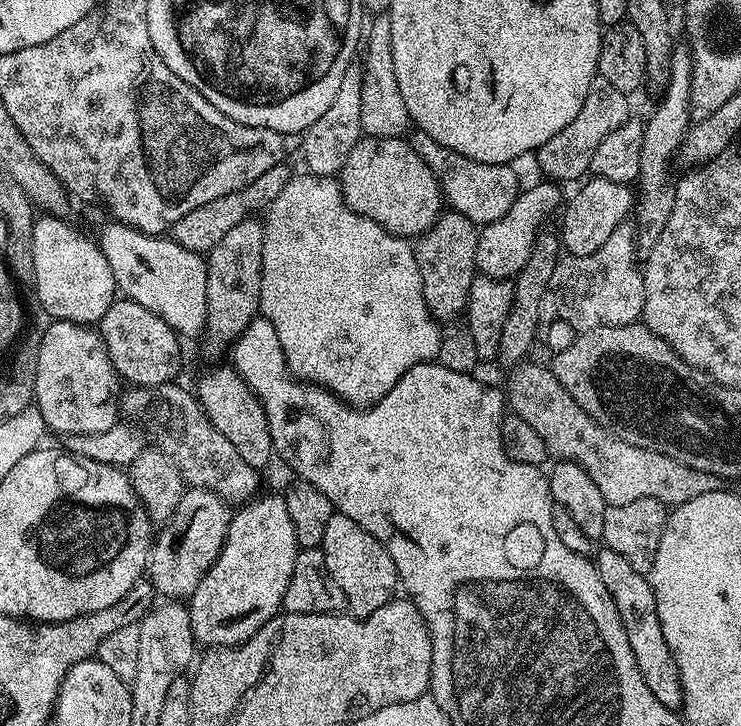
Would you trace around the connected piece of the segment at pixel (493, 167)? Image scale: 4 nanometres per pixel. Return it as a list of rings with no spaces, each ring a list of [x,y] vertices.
[[[416,130],[411,133],[412,149],[434,170],[434,178],[438,178],[440,191],[444,193],[447,207],[453,212],[470,218],[470,222],[483,226],[490,222],[498,222],[514,206],[520,196],[522,183],[516,177],[515,167],[512,164],[487,164],[474,162],[474,158],[466,158],[430,138],[430,134]]]

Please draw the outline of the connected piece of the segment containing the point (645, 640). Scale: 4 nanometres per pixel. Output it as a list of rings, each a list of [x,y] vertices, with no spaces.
[[[601,547],[595,553],[594,563],[602,578],[602,586],[606,586],[610,598],[614,598],[630,650],[634,650],[634,662],[638,662],[638,670],[646,686],[650,686],[650,694],[654,694],[662,706],[679,709],[684,702],[684,691],[678,674],[678,662],[674,662],[674,654],[670,646],[666,646],[666,638],[662,635],[662,622],[658,622],[658,606],[651,579],[645,573],[634,570],[634,566],[630,566],[622,554],[614,554],[614,550],[609,548]]]

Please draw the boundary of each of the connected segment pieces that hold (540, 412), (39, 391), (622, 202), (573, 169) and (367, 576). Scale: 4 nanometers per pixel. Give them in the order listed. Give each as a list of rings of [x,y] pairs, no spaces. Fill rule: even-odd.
[[[521,362],[511,369],[506,387],[506,404],[511,415],[522,418],[546,442],[549,457],[573,460],[582,466],[602,492],[607,505],[626,506],[638,498],[658,498],[665,506],[675,506],[698,498],[698,494],[721,491],[722,481],[714,474],[694,470],[666,454],[634,446],[603,428],[558,382],[551,367]]]
[[[52,320],[49,325],[48,329],[41,331],[41,345],[38,347],[34,407],[42,414],[45,425],[51,431],[53,428],[60,432],[61,437],[85,436],[110,430],[121,419],[122,381],[108,357],[99,331],[86,324],[65,320]]]
[[[592,178],[584,183],[569,200],[567,197],[562,208],[564,221],[558,227],[558,235],[568,256],[594,254],[594,250],[598,250],[598,246],[602,246],[602,242],[606,242],[606,238],[610,238],[610,234],[629,219],[634,208],[634,192],[629,185],[610,182],[606,178]]]
[[[599,78],[593,80],[592,89],[586,94],[586,98],[582,102],[582,110],[578,110],[578,115],[574,117],[574,122],[570,122],[570,126],[558,130],[558,134],[554,134],[554,138],[550,138],[550,142],[546,142],[534,153],[534,159],[540,163],[540,168],[545,172],[547,179],[552,182],[565,182],[564,180],[576,180],[589,175],[588,167],[590,166],[590,158],[594,158],[594,150],[598,146],[598,142],[602,142],[602,138],[606,138],[606,134],[611,134],[613,130],[618,130],[618,126],[622,126],[622,122],[630,119],[628,112],[629,97],[614,86],[610,86],[610,82]]]
[[[334,514],[326,522],[326,534],[319,547],[324,551],[330,578],[342,586],[344,603],[351,615],[363,618],[374,614],[374,610],[386,606],[397,595],[398,577],[390,554],[354,518]]]

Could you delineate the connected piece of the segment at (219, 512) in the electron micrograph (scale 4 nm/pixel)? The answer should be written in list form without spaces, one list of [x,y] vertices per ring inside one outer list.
[[[188,488],[180,497],[169,520],[163,521],[148,555],[147,579],[151,580],[157,597],[168,602],[184,602],[198,590],[198,582],[214,566],[224,545],[232,521],[229,501],[223,500],[209,488]]]

